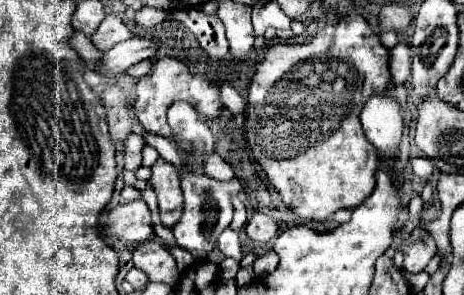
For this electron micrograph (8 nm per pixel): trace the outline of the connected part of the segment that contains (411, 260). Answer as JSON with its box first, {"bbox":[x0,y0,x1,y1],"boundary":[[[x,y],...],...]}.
{"bbox":[404,239,436,273],"boundary":[[[424,239],[416,241],[414,245],[404,249],[404,269],[410,273],[420,273],[428,265],[428,261],[434,257],[436,245],[434,239]]]}

